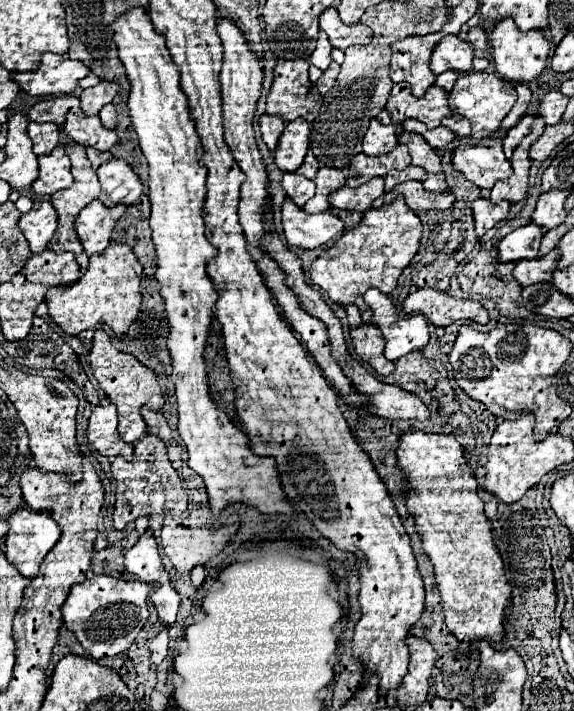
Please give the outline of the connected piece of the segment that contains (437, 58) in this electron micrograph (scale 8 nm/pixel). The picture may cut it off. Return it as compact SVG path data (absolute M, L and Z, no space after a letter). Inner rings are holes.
M445 35L431 53L431 71L435 75L453 69L457 73L471 71L473 67L473 49L469 41L461 41L455 35Z

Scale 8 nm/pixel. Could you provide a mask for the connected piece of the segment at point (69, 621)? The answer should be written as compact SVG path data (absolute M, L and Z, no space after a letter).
M93 575L91 579L77 583L69 591L61 607L63 621L93 659L113 657L127 651L141 627L145 625L149 617L147 593L149 587L141 581L127 581L123 577L117 579L111 575Z

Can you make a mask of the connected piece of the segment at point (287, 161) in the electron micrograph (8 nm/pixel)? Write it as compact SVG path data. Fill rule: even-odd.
M301 117L285 125L279 145L273 153L275 165L281 171L295 171L303 163L309 149L309 133L311 133L309 123Z

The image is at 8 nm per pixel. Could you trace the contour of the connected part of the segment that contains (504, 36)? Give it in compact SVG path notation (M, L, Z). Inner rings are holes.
M503 19L491 31L491 57L493 57L495 69L501 75L501 79L505 79L509 83L533 81L543 73L543 69L547 65L549 41L545 39L545 35L541 31L519 33L515 23L511 23L509 19Z

